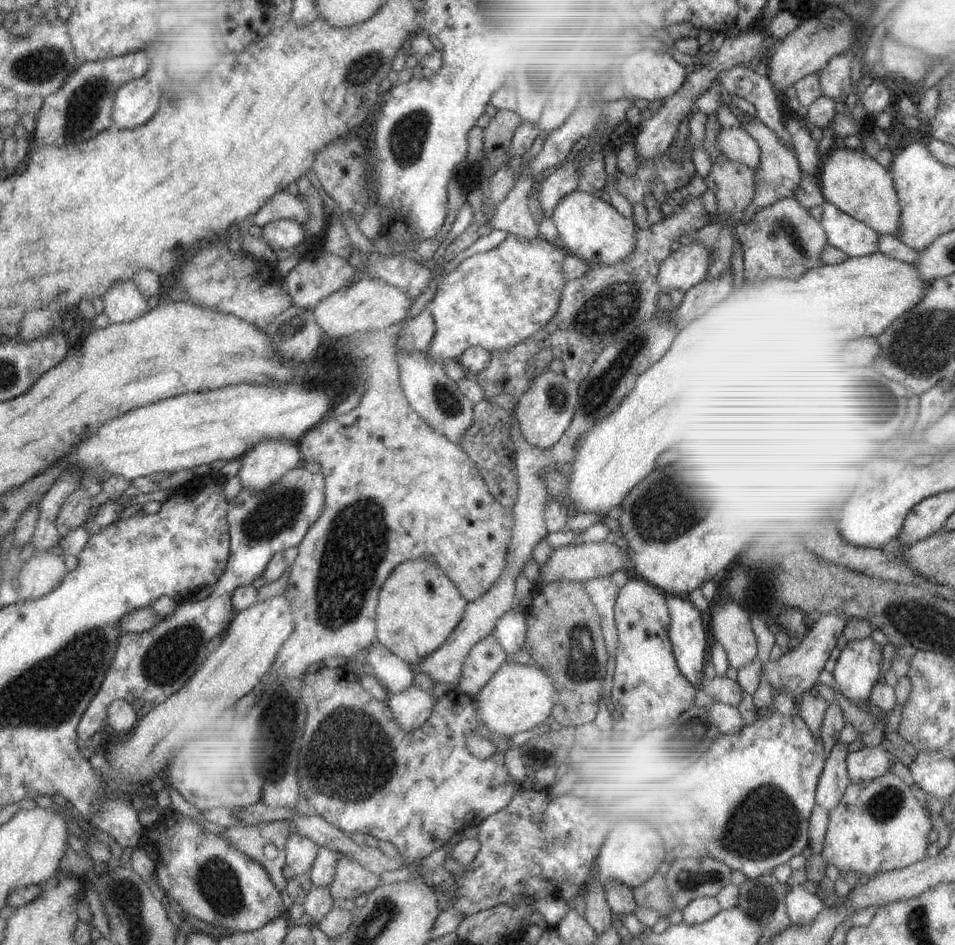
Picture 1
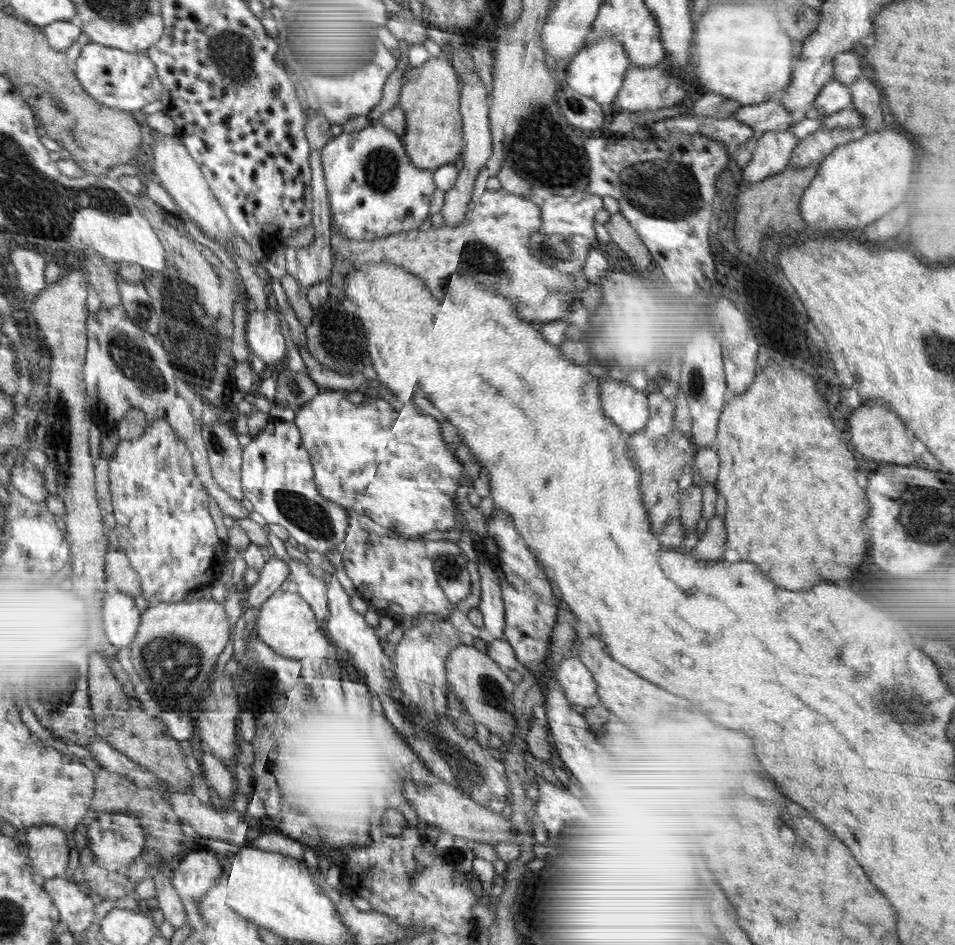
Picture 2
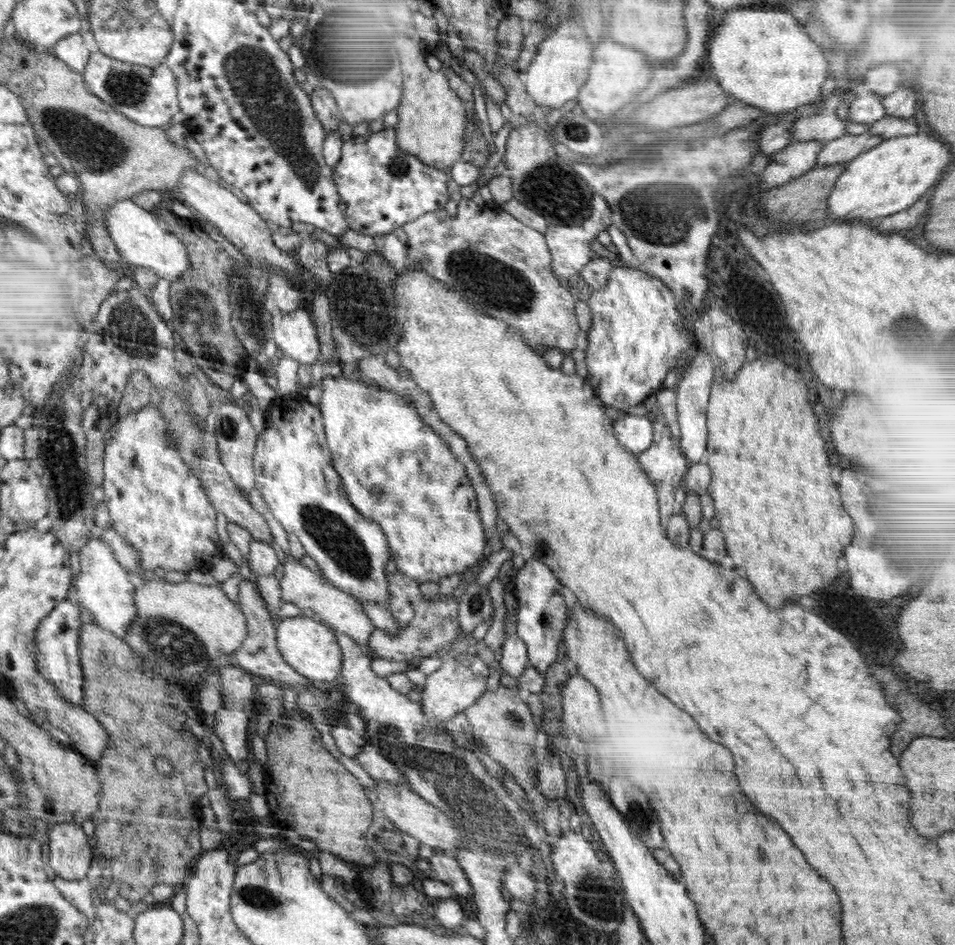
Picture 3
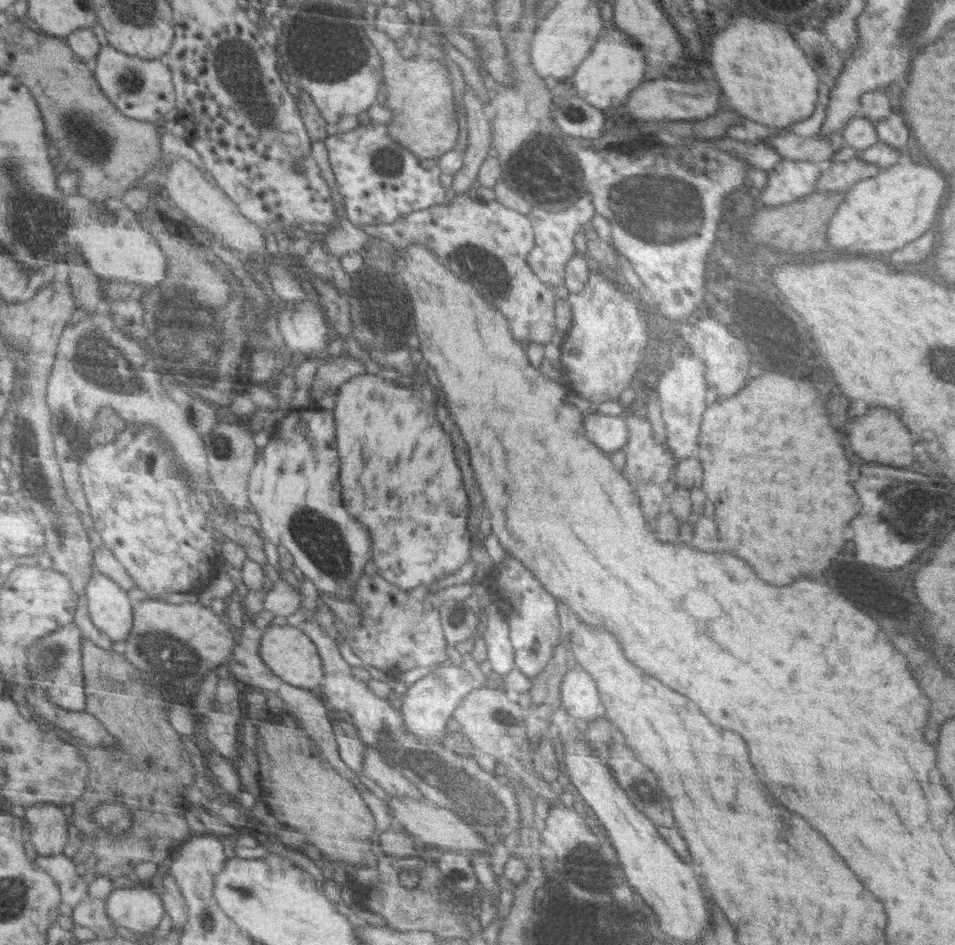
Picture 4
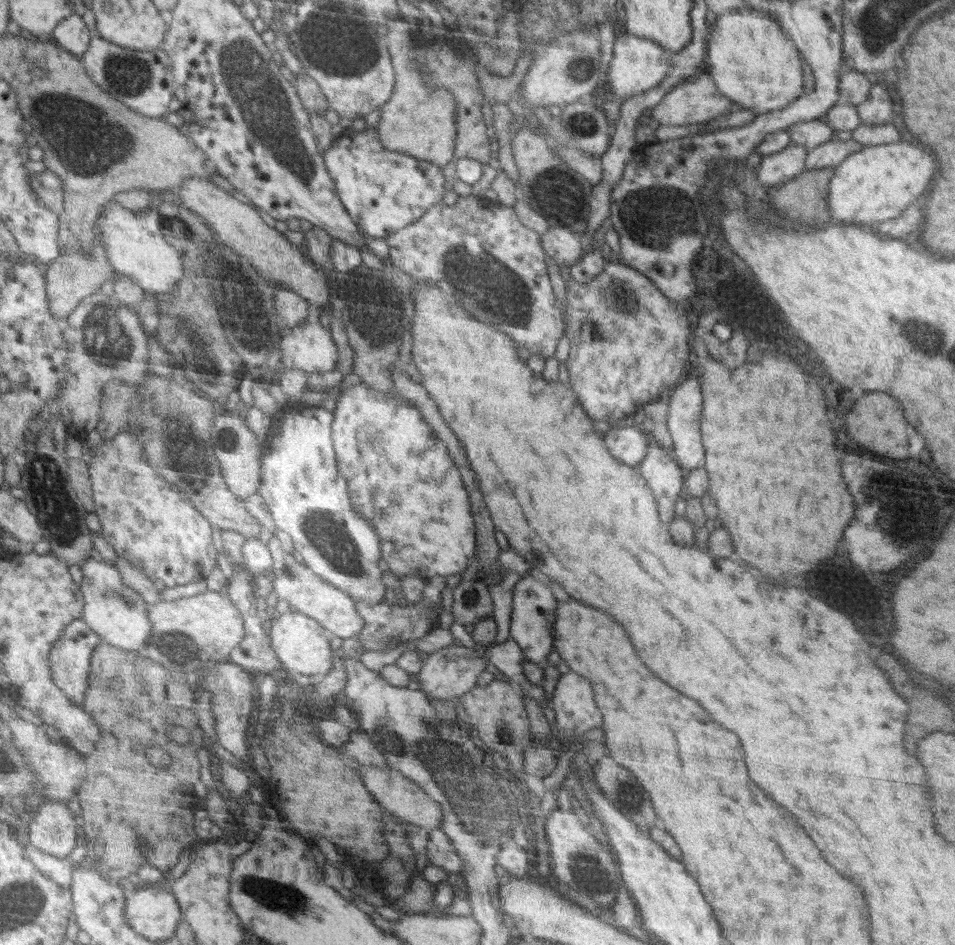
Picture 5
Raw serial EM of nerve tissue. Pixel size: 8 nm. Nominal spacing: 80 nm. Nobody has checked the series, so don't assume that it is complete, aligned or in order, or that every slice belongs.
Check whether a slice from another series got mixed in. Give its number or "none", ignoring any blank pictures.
1

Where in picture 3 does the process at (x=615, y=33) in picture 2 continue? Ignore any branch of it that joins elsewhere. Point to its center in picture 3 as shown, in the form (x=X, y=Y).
(x=646, y=16)

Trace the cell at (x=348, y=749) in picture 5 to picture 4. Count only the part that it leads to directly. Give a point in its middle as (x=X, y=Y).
(x=375, y=767)

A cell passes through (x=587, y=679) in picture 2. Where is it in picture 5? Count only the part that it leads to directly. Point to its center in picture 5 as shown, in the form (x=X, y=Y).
(x=576, y=713)

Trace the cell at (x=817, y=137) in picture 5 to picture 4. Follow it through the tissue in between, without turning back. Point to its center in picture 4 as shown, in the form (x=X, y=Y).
(x=818, y=149)

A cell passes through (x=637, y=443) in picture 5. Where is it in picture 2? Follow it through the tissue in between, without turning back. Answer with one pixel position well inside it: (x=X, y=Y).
(x=631, y=408)

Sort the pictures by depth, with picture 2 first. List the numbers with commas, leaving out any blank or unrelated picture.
2, 4, 3, 5

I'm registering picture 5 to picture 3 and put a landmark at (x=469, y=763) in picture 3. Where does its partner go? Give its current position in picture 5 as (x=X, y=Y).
(x=461, y=749)

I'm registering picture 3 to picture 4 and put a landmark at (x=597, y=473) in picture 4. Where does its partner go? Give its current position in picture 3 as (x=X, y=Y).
(x=615, y=471)

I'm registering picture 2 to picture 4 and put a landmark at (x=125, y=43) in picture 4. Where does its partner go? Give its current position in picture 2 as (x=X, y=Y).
(x=106, y=34)

